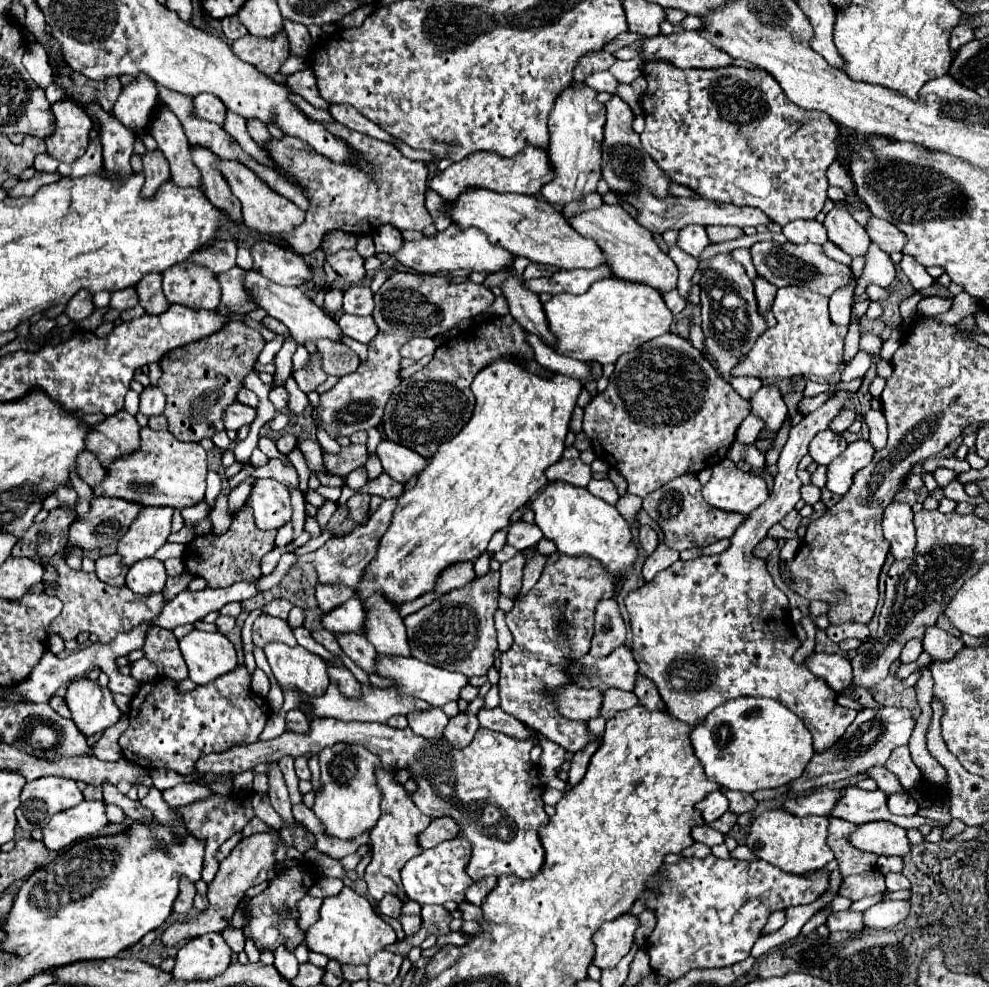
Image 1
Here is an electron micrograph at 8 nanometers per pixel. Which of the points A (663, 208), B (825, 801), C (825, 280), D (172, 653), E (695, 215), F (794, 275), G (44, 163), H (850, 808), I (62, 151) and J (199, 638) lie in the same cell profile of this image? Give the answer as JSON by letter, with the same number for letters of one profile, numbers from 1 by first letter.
{"A":1,"B":2,"C":3,"D":4,"E":1,"F":3,"G":5,"H":6,"I":7,"J":8}

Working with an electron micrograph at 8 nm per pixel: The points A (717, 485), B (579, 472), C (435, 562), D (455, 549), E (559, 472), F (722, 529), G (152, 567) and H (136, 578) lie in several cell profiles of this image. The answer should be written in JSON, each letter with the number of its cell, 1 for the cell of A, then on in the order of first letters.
{"A":1,"B":2,"C":3,"D":3,"E":2,"F":4,"G":5,"H":5}

